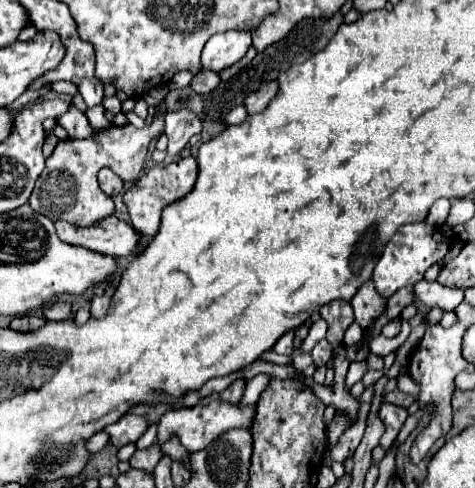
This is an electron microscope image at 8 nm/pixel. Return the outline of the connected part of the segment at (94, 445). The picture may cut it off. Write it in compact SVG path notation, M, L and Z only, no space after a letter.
M97 432L89 440L85 440L85 446L87 446L89 452L99 452L107 444L107 440L109 440L107 432Z

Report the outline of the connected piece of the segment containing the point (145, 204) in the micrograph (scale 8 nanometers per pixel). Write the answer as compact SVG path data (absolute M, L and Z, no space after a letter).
M189 156L189 158L181 158L177 162L171 162L165 168L151 168L149 172L145 172L127 192L125 192L125 204L129 208L131 214L131 222L133 228L139 230L141 234L147 234L149 238L157 234L159 230L159 222L161 222L161 214L165 210L165 206L185 198L185 194L189 194L193 190L197 182L197 158Z

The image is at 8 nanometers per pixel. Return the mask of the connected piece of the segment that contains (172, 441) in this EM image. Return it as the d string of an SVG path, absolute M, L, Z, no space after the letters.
M169 438L169 442L165 442L165 446L161 446L161 450L163 450L163 454L169 454L173 460L183 460L185 466L189 468L189 462L187 462L189 452L181 446L181 442L177 442L177 438Z

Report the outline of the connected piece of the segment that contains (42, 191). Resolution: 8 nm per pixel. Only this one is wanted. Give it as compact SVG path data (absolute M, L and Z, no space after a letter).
M159 116L141 130L131 124L111 126L85 140L59 142L55 152L47 158L45 170L37 178L37 184L31 194L31 208L53 220L63 218L79 226L89 226L93 222L99 222L101 218L111 216L115 212L115 202L99 188L97 172L107 166L119 176L123 176L123 180L133 184L143 174L151 140L161 132L163 132L163 118Z

